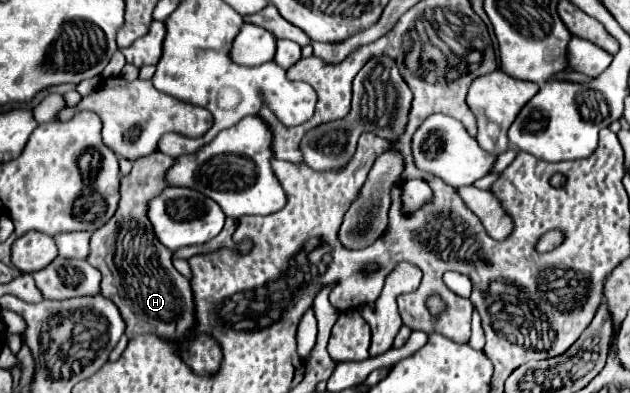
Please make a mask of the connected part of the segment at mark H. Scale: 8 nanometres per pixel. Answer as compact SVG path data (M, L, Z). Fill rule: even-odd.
M155 152L151 158L133 162L131 174L121 178L121 202L115 216L91 236L91 258L87 262L103 274L101 294L109 300L113 298L113 304L119 308L127 324L127 338L133 338L141 332L153 332L167 340L181 342L187 366L191 366L195 374L213 374L219 368L219 344L211 336L189 338L193 336L195 326L193 292L189 280L173 268L173 252L157 240L147 218L149 202L157 198L163 188L167 188L165 172L173 164L175 158L163 152Z

